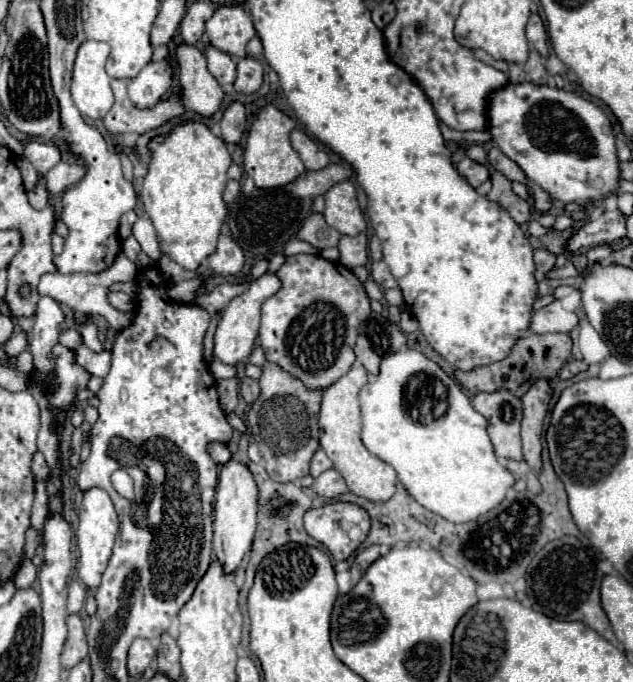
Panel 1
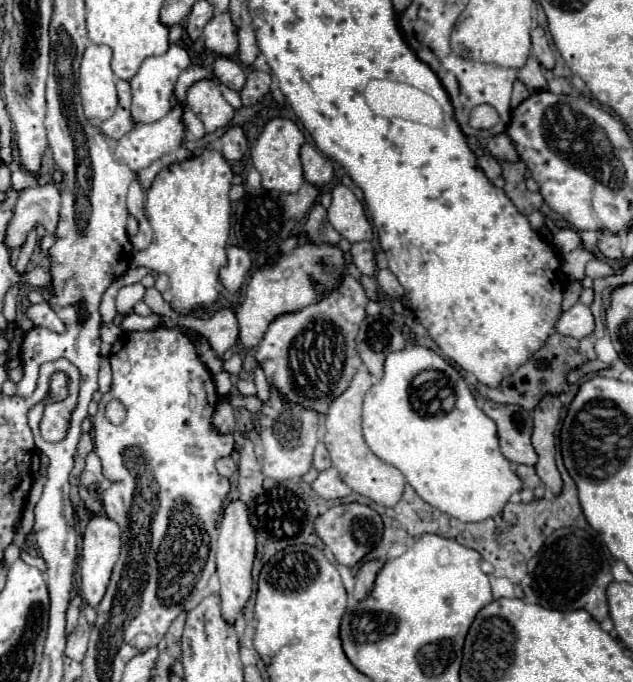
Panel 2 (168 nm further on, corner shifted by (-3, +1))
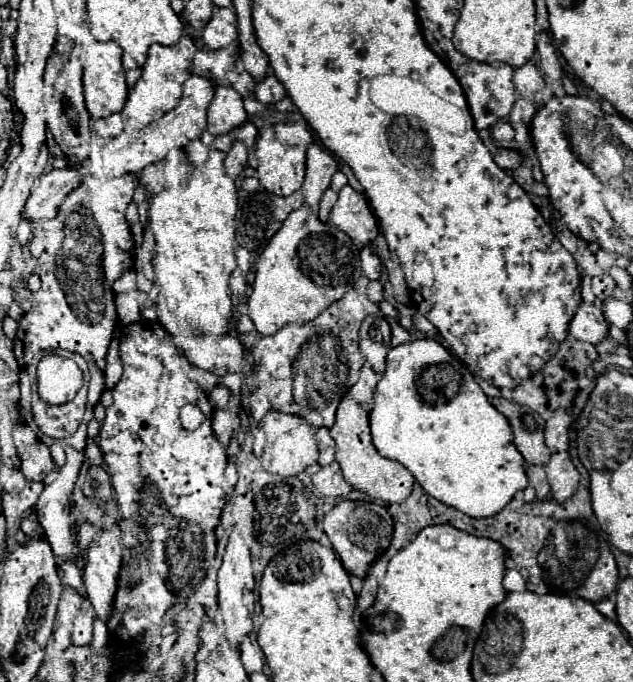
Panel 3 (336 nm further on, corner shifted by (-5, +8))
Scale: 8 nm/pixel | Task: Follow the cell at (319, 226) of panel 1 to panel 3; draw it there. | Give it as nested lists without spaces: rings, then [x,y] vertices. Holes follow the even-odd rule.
[[[328,188],[328,190],[324,192],[324,196],[322,196],[322,202],[320,202],[320,210],[318,210],[318,216],[320,216],[320,220],[328,220],[330,208],[336,204],[336,198],[338,198],[338,194],[336,194],[332,188]]]

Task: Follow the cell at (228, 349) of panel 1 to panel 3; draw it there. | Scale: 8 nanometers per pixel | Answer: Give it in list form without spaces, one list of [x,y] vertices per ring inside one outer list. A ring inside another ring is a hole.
[[[312,142],[310,148],[306,148],[306,178],[302,184],[302,194],[304,202],[296,210],[288,214],[288,218],[282,222],[282,228],[274,234],[274,238],[268,242],[256,259],[253,268],[255,269],[254,286],[252,294],[248,298],[248,316],[254,322],[256,330],[260,334],[274,334],[288,322],[304,322],[304,320],[314,320],[330,302],[338,300],[348,288],[354,286],[354,280],[362,274],[358,256],[360,256],[360,244],[352,244],[352,240],[338,230],[336,236],[336,226],[330,222],[318,220],[318,206],[324,190],[330,186],[332,174],[338,170],[336,158],[322,146]]]

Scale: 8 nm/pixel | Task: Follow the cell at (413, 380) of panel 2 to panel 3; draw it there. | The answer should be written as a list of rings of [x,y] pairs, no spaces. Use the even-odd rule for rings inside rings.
[[[425,336],[390,348],[386,372],[380,376],[374,390],[370,432],[374,448],[384,458],[406,466],[426,494],[472,518],[496,514],[518,490],[528,486],[524,460],[512,442],[512,430],[506,416],[488,402],[466,364],[435,338]]]

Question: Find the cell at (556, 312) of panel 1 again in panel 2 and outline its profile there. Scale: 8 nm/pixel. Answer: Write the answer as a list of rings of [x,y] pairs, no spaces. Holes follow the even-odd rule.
[[[576,303],[570,311],[558,317],[554,329],[562,335],[582,339],[594,331],[594,319],[592,319],[590,309],[584,303]]]

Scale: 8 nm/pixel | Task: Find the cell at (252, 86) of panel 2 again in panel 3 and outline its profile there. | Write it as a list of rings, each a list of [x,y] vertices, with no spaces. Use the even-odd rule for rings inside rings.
[[[266,76],[266,80],[260,80],[256,90],[254,90],[254,96],[268,104],[268,102],[276,102],[280,96],[284,96],[284,86],[278,82],[276,76]]]

